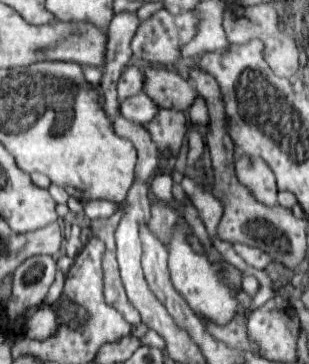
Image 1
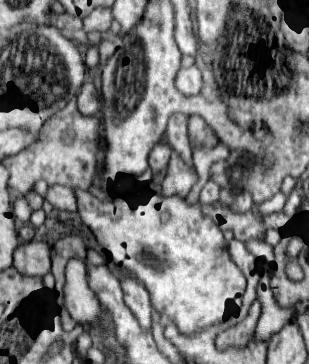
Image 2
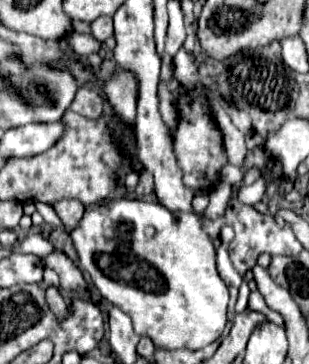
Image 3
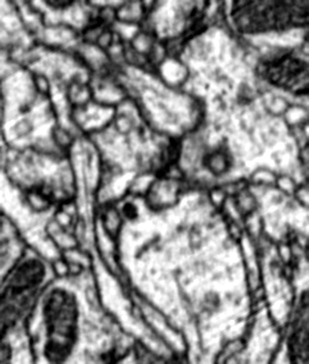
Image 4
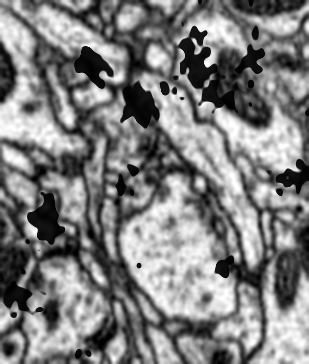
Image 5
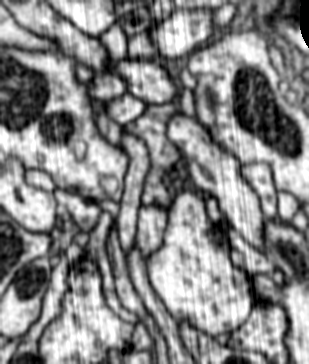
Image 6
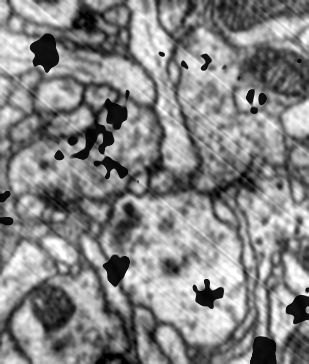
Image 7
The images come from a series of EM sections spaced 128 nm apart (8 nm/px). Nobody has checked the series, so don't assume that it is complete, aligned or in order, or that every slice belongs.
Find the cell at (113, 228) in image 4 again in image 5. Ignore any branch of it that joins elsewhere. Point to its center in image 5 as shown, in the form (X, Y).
(109, 213)

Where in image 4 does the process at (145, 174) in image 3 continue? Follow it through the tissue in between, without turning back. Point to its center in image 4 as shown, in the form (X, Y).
(164, 192)

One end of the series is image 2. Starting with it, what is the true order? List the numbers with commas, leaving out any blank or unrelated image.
2, 3, 7, 4, 5, 6, 1

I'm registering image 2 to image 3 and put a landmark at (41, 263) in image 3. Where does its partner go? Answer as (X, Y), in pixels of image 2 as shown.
(58, 256)

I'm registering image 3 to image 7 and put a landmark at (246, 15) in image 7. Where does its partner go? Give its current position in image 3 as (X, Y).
(240, 31)

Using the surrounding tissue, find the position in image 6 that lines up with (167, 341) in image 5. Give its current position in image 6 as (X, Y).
(184, 359)

